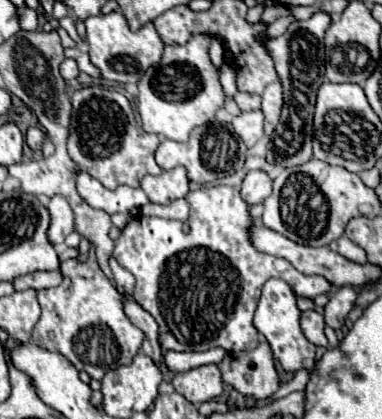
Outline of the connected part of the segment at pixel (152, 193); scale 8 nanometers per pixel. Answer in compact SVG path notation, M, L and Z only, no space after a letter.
M182 166L166 170L160 176L146 176L142 180L142 190L154 204L170 204L188 194L188 178Z

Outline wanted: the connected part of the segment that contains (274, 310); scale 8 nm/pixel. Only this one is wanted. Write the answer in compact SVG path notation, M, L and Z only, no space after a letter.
M272 278L264 284L262 296L258 300L258 308L254 314L254 328L266 338L266 342L272 348L274 360L280 362L284 372L298 372L298 370L310 370L314 366L316 346L308 342L300 330L300 310L296 306L296 294L292 288L278 278Z

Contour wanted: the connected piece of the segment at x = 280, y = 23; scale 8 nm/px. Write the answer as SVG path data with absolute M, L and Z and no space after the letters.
M292 15L279 18L273 24L268 26L267 33L271 37L281 36L282 34L284 34L284 32L286 32L286 28L288 28L288 26L294 21L295 19Z

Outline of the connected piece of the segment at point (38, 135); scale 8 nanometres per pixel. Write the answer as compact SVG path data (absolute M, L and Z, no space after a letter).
M28 128L28 132L26 132L26 144L32 150L40 150L42 142L44 142L44 132L40 128Z

